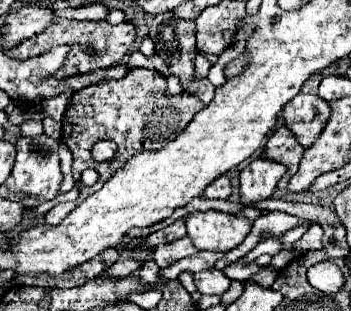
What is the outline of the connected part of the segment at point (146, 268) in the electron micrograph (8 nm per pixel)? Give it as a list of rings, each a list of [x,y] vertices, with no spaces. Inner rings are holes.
[[[147,261],[143,267],[141,267],[141,279],[145,281],[145,285],[155,285],[157,283],[157,271],[159,267],[153,265],[153,261]]]

